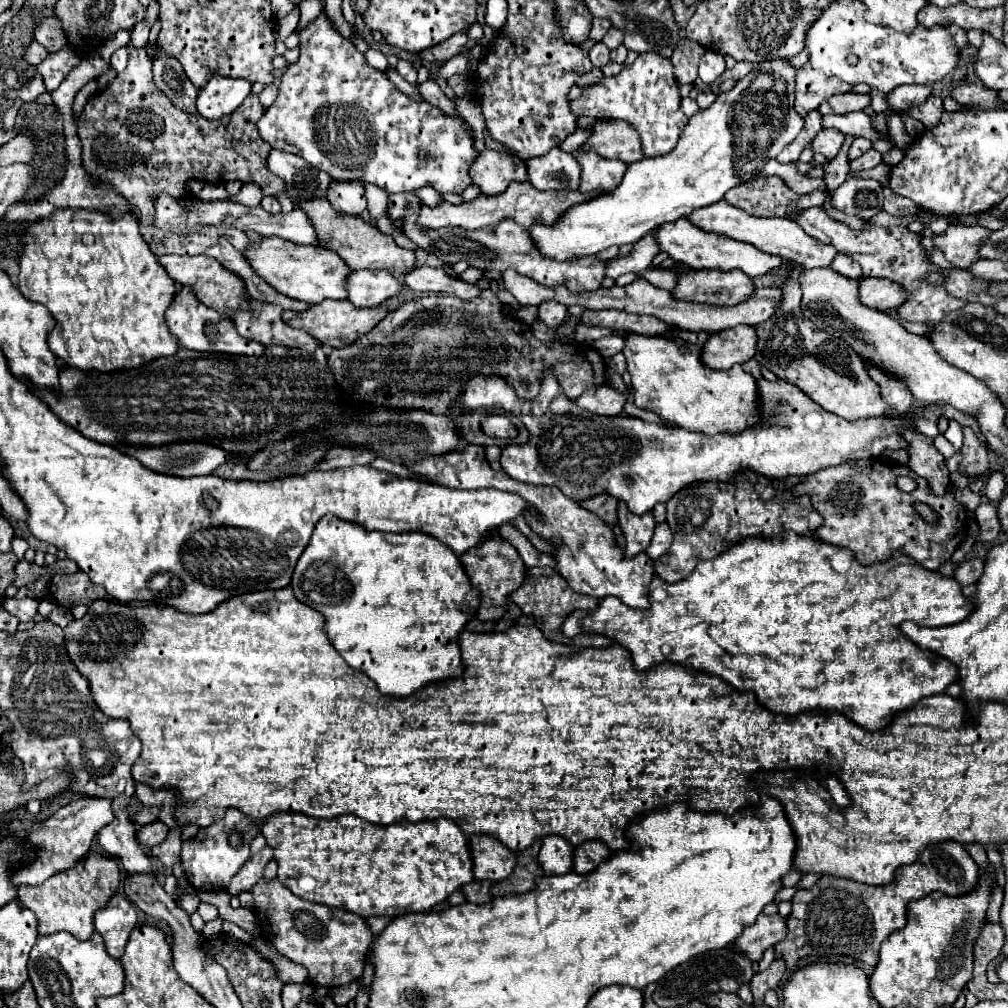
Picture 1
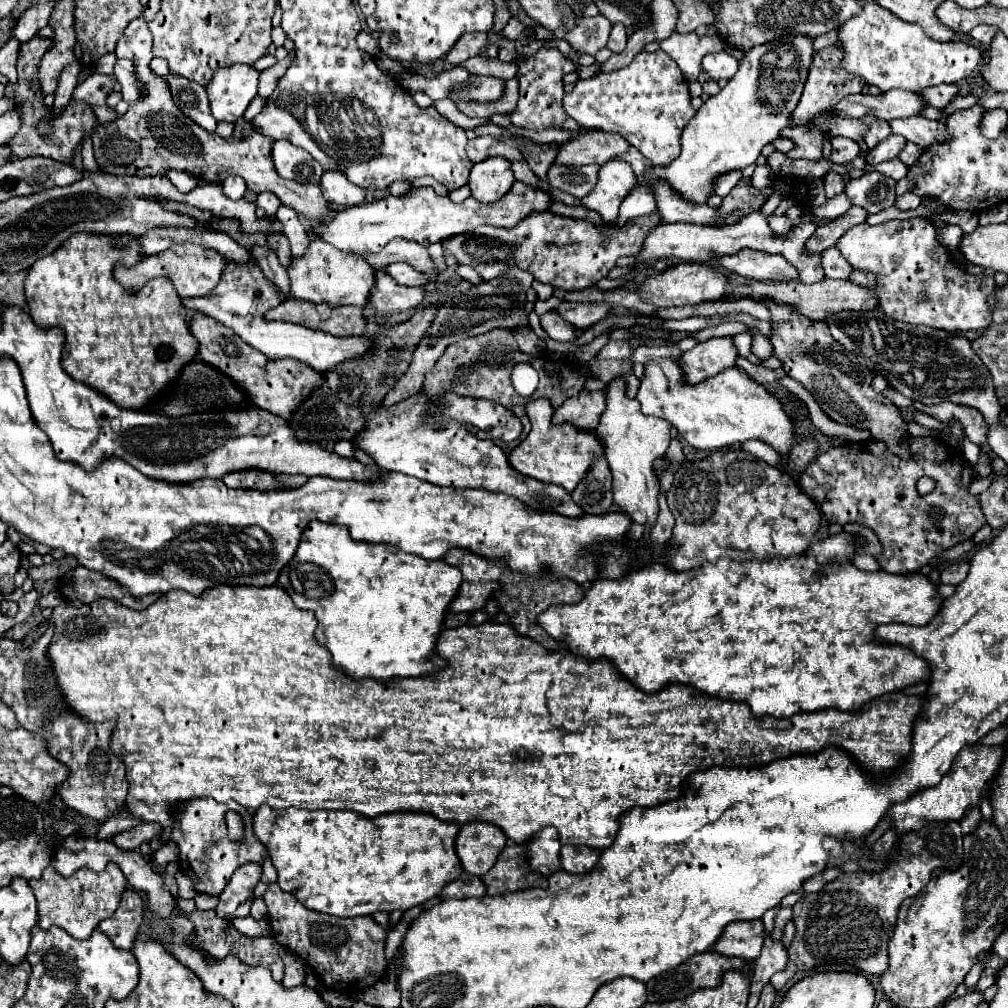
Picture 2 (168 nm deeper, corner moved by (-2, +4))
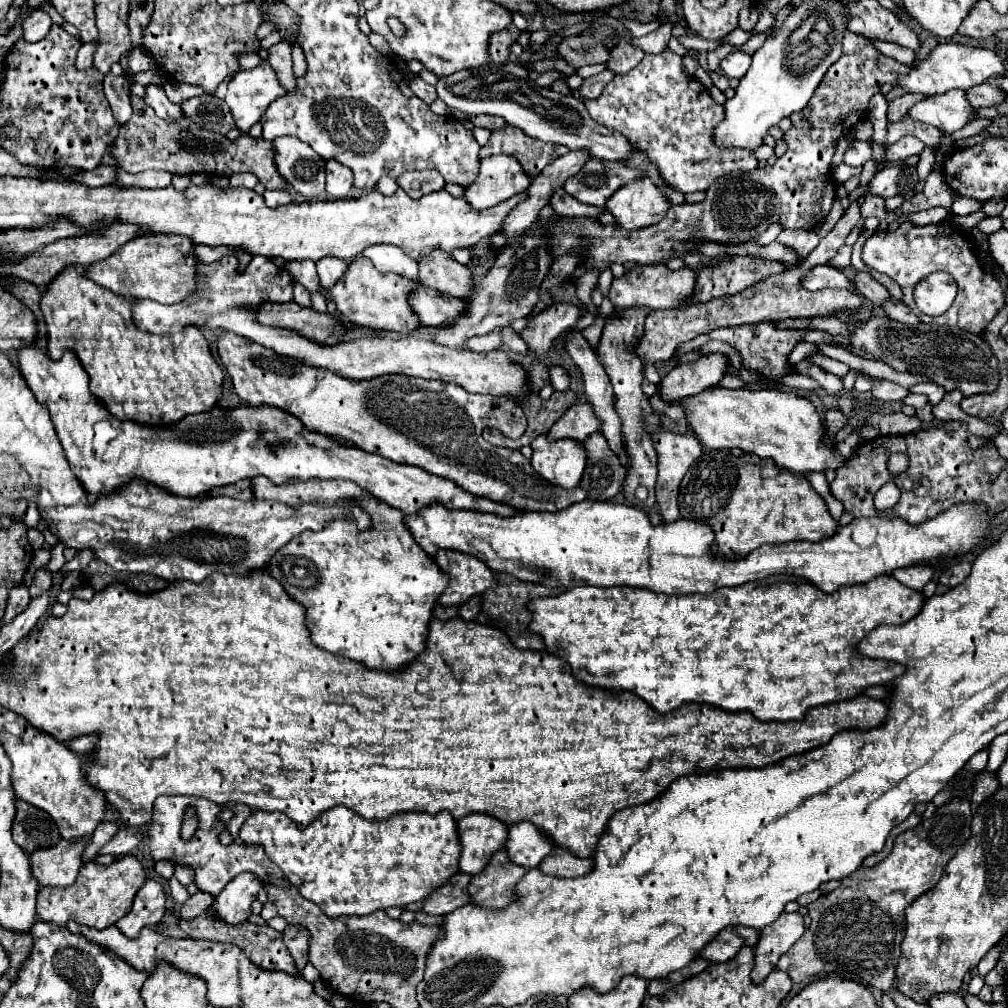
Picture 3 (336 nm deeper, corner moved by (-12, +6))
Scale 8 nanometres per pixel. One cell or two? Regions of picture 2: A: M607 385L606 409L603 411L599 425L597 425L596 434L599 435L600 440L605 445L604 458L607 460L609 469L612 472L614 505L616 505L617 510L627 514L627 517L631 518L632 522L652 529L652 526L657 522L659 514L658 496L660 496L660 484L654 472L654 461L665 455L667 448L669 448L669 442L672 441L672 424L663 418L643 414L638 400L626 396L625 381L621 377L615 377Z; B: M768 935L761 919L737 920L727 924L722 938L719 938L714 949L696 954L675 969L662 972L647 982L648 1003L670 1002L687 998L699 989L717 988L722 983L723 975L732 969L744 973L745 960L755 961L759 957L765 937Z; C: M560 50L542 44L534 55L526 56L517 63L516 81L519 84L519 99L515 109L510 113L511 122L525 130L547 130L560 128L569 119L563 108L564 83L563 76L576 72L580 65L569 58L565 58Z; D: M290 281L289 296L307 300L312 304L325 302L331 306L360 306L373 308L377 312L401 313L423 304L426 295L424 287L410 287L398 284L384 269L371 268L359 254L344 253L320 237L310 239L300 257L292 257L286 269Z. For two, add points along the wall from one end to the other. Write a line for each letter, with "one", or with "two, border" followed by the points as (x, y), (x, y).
A: one
B: two, border (714, 949), (730, 956), (741, 957), (744, 960)
C: one
D: two, border (375, 270), (374, 281), (368, 293), (366, 305)

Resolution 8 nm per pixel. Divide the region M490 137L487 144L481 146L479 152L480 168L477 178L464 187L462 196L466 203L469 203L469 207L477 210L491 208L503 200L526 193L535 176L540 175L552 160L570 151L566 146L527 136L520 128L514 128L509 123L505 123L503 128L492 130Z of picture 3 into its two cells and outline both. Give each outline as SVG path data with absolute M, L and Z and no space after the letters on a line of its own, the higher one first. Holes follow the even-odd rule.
M505 123L503 128L492 130L490 137L487 144L481 146L480 159L498 154L513 156L530 179L540 175L552 160L570 151L566 146L527 136L520 128L514 128L509 123Z
M492 155L480 159L477 178L464 187L463 199L477 210L491 208L503 200L526 193L532 179L513 156Z

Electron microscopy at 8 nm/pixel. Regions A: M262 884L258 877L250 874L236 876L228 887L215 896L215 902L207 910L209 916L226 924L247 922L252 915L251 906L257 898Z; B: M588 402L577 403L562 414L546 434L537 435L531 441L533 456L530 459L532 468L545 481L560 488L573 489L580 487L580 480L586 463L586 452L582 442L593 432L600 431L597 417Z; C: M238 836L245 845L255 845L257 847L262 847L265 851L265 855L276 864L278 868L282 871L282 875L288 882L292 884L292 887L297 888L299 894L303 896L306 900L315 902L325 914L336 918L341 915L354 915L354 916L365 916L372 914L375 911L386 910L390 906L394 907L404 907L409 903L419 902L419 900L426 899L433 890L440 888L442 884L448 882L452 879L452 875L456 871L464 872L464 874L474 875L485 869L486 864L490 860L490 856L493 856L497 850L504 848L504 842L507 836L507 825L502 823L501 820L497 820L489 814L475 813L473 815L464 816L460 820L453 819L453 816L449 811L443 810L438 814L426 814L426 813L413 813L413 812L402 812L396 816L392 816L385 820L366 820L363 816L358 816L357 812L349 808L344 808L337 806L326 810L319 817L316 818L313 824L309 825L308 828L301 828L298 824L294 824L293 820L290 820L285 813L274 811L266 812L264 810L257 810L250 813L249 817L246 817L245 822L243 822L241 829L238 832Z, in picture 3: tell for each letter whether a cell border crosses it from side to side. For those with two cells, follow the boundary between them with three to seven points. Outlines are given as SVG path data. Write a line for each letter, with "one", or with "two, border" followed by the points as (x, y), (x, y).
A: one
B: two, border (547, 433), (546, 436), (550, 440), (569, 437), (581, 443)
C: two, border (456, 821), (456, 833), (460, 848), (460, 856), (457, 861), (458, 870)

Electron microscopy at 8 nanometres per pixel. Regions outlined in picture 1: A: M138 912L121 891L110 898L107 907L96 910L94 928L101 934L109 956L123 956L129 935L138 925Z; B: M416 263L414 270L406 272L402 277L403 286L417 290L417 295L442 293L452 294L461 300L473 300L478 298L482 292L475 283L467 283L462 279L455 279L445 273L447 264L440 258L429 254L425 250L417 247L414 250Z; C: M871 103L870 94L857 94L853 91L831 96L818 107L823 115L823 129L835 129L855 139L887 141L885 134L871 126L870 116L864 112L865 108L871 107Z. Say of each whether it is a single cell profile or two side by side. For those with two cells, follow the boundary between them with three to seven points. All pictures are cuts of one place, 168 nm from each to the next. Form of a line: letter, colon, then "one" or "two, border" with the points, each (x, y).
A: one
B: two, border (415, 267), (429, 265), (441, 267), (444, 270)
C: two, border (863, 111), (843, 113), (823, 115)

